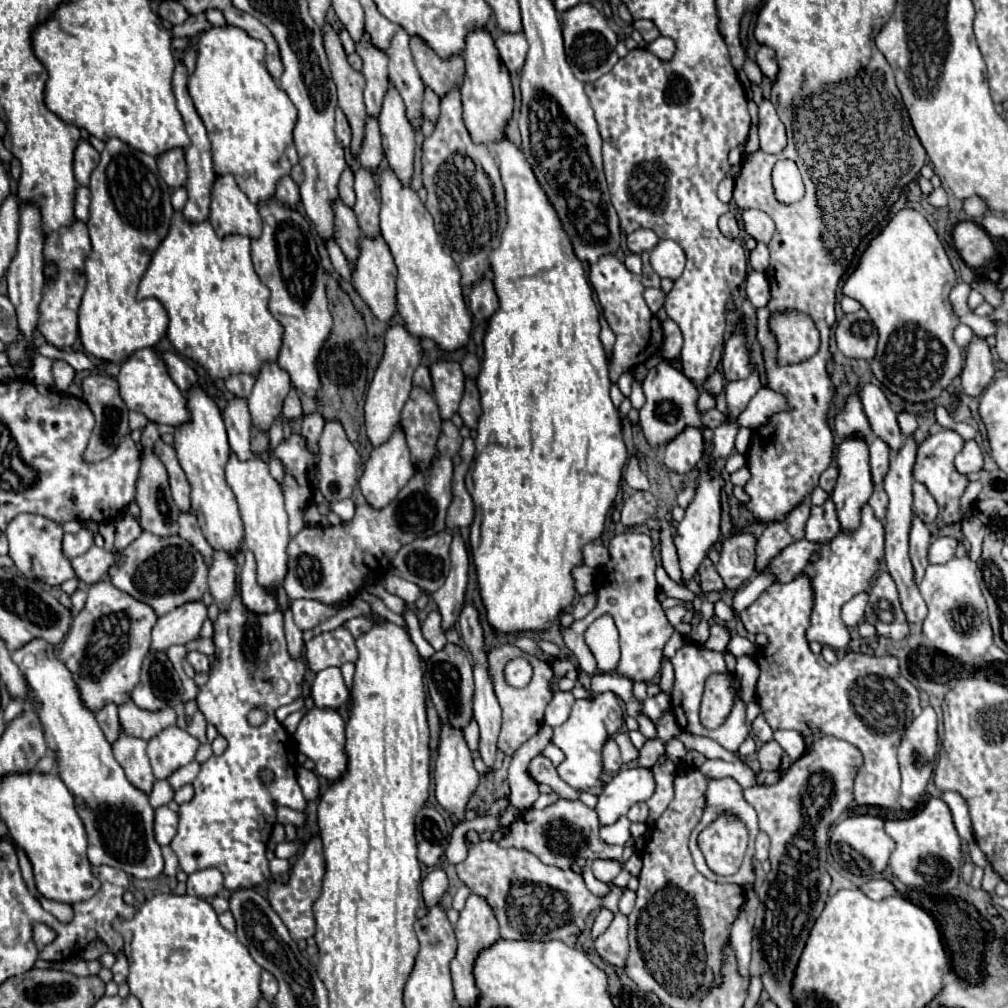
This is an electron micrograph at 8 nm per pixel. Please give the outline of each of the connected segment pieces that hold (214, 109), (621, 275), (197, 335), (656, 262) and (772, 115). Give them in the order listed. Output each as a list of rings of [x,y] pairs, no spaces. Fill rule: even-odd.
[[[211,26],[199,34],[197,66],[189,76],[189,94],[213,146],[215,174],[233,174],[253,204],[275,192],[281,176],[297,164],[293,124],[297,108],[277,88],[265,68],[265,44],[237,26]]]
[[[611,254],[601,256],[595,264],[591,264],[589,278],[597,292],[599,304],[603,308],[603,316],[617,336],[613,346],[613,358],[609,364],[609,378],[611,382],[617,382],[621,372],[643,364],[649,356],[653,356],[659,350],[663,342],[663,330],[659,320],[653,316],[653,312],[647,308],[643,300],[645,288],[641,284],[641,276],[629,272],[625,264],[617,260],[617,256],[611,256]]]
[[[175,210],[169,224],[169,234],[153,252],[149,268],[139,284],[137,298],[149,296],[157,298],[169,314],[167,336],[175,350],[199,362],[213,378],[227,378],[235,372],[257,374],[263,362],[277,360],[283,328],[267,310],[269,288],[259,280],[257,272],[253,270],[247,236],[229,234],[219,238],[209,220],[189,222],[181,210]]]
[[[661,240],[651,250],[651,266],[661,278],[677,280],[685,268],[685,252],[673,240]]]
[[[769,100],[759,104],[759,142],[761,150],[767,154],[779,154],[787,144],[785,126]]]

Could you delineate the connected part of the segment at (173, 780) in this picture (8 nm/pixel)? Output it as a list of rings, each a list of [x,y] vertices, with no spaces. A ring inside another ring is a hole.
[[[189,762],[187,766],[183,766],[183,768],[179,768],[179,770],[175,770],[167,780],[169,780],[169,786],[173,788],[173,790],[179,790],[181,786],[185,786],[185,784],[191,784],[193,780],[195,780],[195,776],[199,774],[199,762]]]

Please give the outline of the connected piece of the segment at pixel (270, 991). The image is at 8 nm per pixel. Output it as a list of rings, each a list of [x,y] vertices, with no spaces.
[[[261,972],[261,992],[263,992],[263,996],[269,1000],[269,1002],[273,1002],[275,1000],[275,994],[277,994],[277,982],[275,982],[275,978],[269,974],[269,972]]]

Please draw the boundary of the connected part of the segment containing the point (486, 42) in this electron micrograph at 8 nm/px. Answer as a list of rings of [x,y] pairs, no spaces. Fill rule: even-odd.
[[[487,28],[467,32],[463,56],[465,56],[465,78],[461,84],[461,100],[463,100],[465,126],[475,142],[499,140],[505,136],[503,128],[513,112],[513,88],[509,70],[499,60],[499,52]]]

